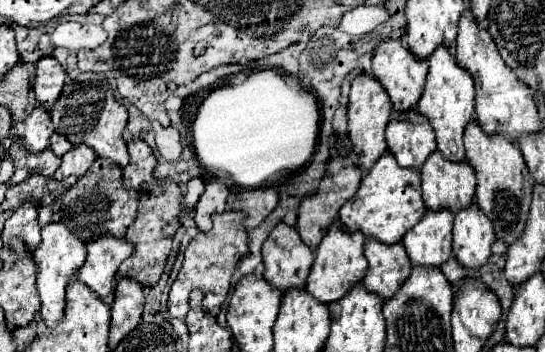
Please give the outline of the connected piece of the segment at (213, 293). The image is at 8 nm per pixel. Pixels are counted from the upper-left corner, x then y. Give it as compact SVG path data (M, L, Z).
M225 211L219 215L213 215L213 229L207 233L199 233L187 247L185 251L185 259L183 265L179 269L177 279L171 285L169 291L169 301L167 301L167 313L171 317L177 319L185 319L187 311L189 311L189 293L193 289L201 289L205 293L203 299L203 309L205 311L213 311L217 307L221 307L221 303L225 301L227 293L229 293L229 283L231 283L231 275L235 271L237 261L241 259L241 255L245 255L247 251L247 231L241 225L243 221L243 213L239 211Z

